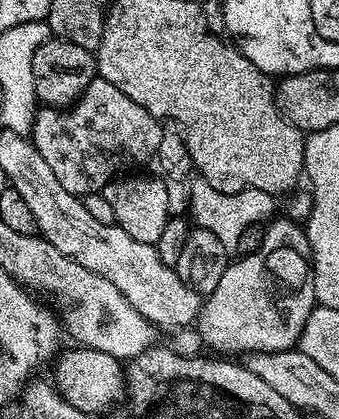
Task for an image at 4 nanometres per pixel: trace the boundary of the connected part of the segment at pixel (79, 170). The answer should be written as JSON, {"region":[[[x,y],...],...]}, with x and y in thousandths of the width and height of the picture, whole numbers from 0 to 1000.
{"region":[[[286,181],[212,251],[186,258],[121,251],[88,327],[124,382],[147,391],[171,439],[195,458],[251,468],[304,456],[345,420],[398,408],[389,406],[398,396],[445,389],[490,315],[472,301],[475,284],[431,267],[419,248],[395,248],[360,210],[336,210],[324,191]]]}

